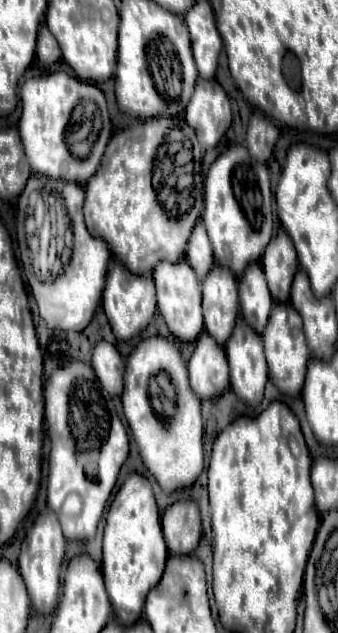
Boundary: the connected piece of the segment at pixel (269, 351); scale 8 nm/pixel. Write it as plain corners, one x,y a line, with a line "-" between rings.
274,304
272,316
268,320
268,328
264,330
264,354
268,362
268,376
274,382
274,386
286,394
286,396
298,396
304,386
306,376
306,364
310,360
310,348
306,346
304,334
302,334
302,320
296,308
292,304

